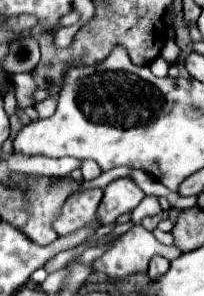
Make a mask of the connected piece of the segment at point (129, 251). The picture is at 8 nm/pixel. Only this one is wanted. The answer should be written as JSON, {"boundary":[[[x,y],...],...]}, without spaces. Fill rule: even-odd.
{"boundary":[[[134,225],[130,231],[112,241],[108,251],[92,263],[92,269],[112,279],[126,279],[148,271],[148,261],[152,255],[163,256],[171,262],[182,253],[174,245],[166,246],[156,241],[152,231],[144,229],[142,225]]]}

